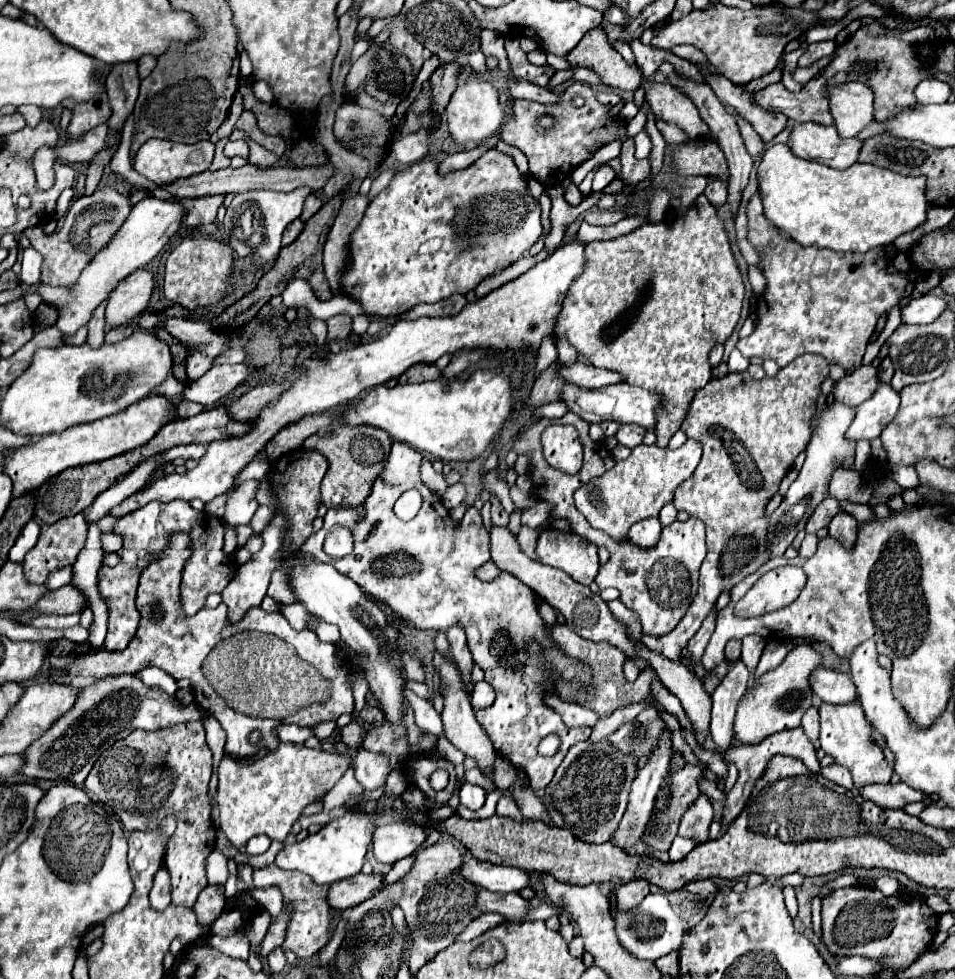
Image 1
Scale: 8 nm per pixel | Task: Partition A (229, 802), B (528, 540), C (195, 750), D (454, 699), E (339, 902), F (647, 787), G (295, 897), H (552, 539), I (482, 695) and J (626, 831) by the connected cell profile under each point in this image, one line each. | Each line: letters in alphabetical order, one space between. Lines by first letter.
A
B
C
D
E
F J
G
H
I

